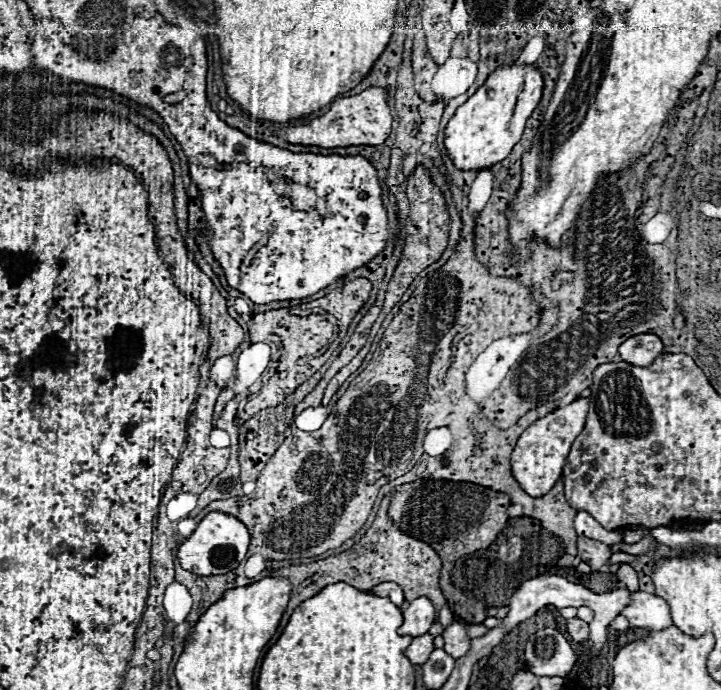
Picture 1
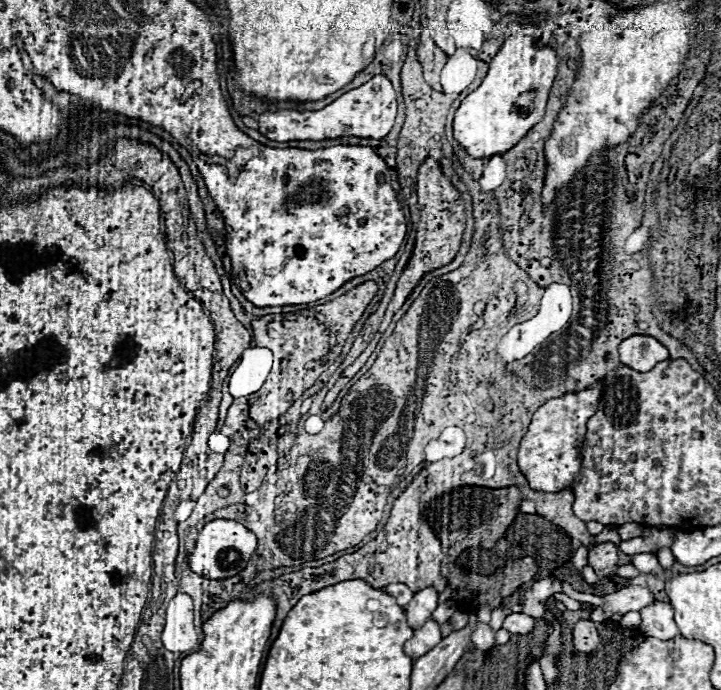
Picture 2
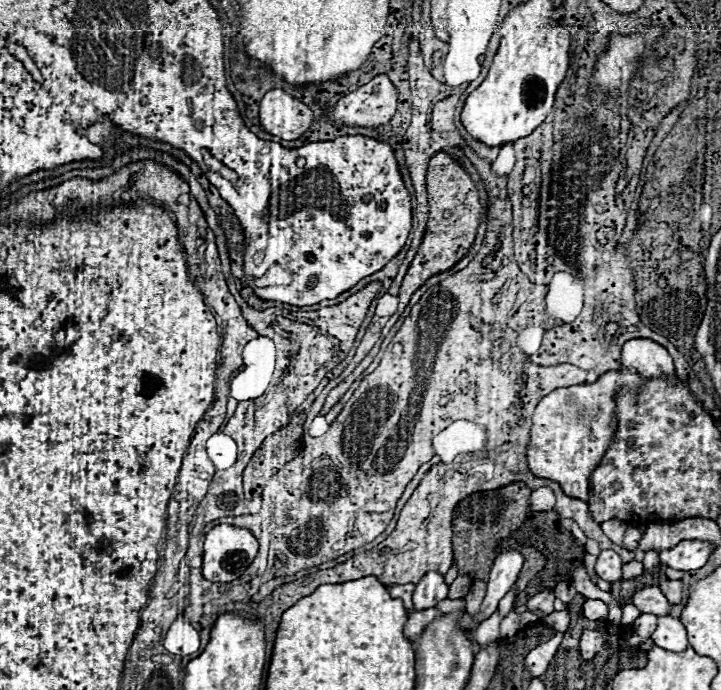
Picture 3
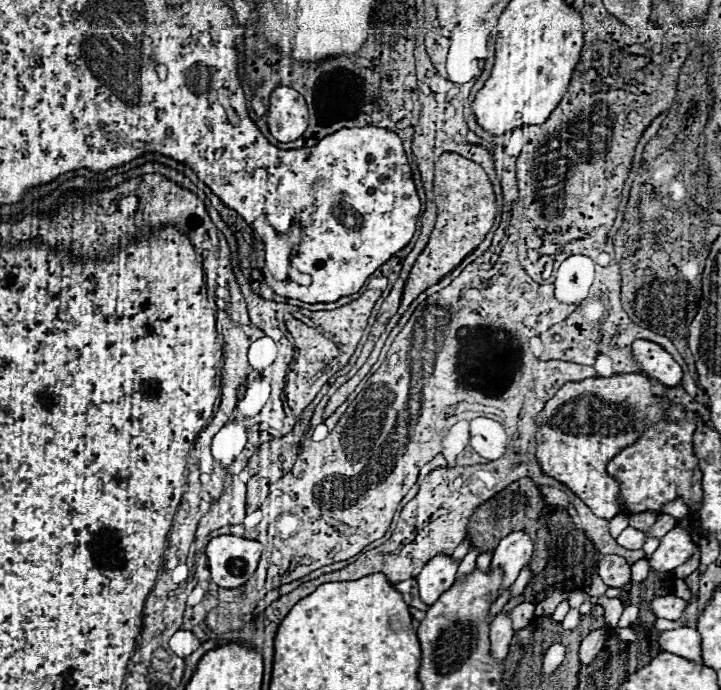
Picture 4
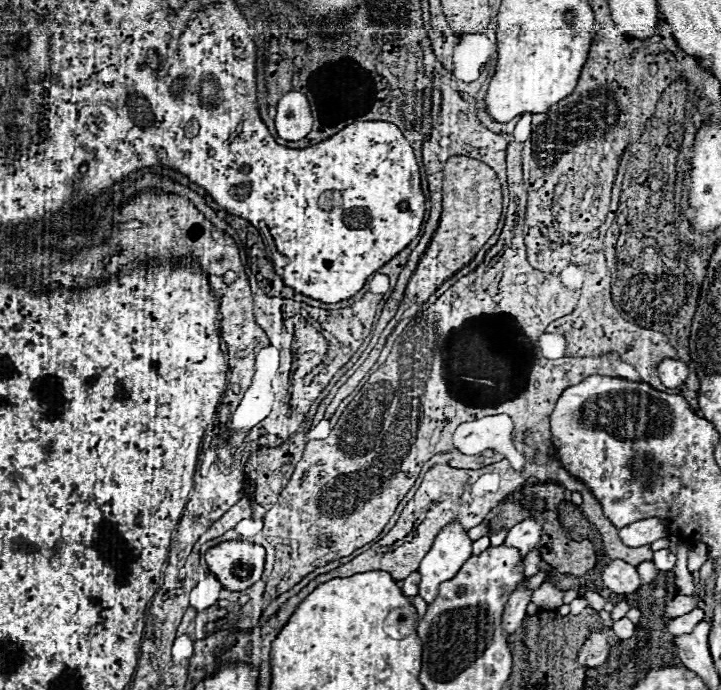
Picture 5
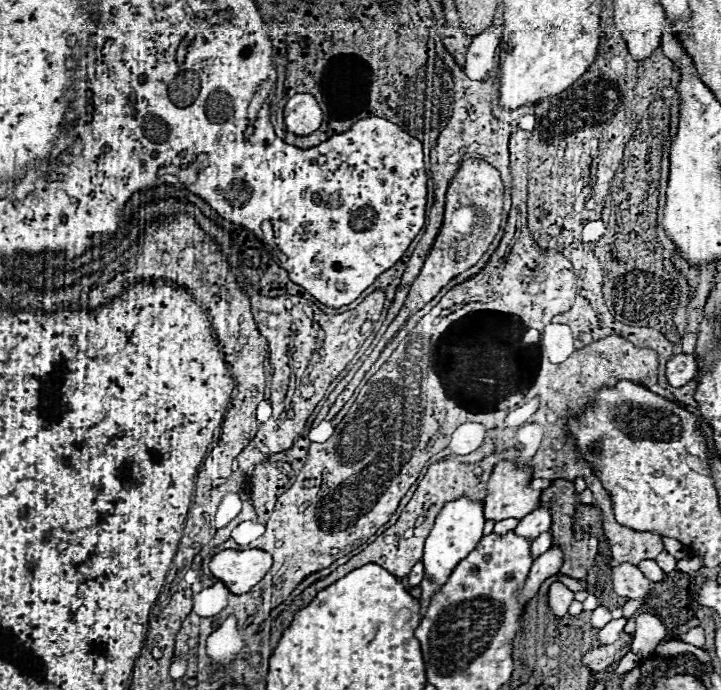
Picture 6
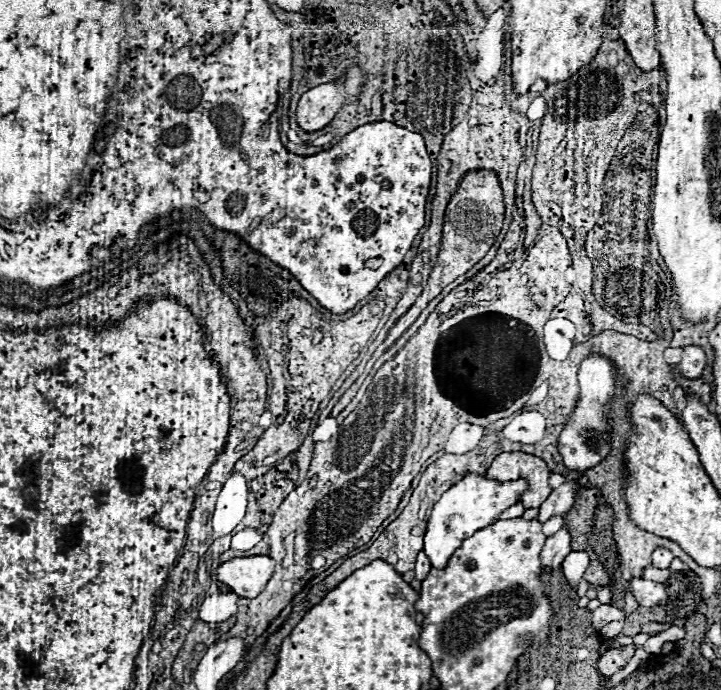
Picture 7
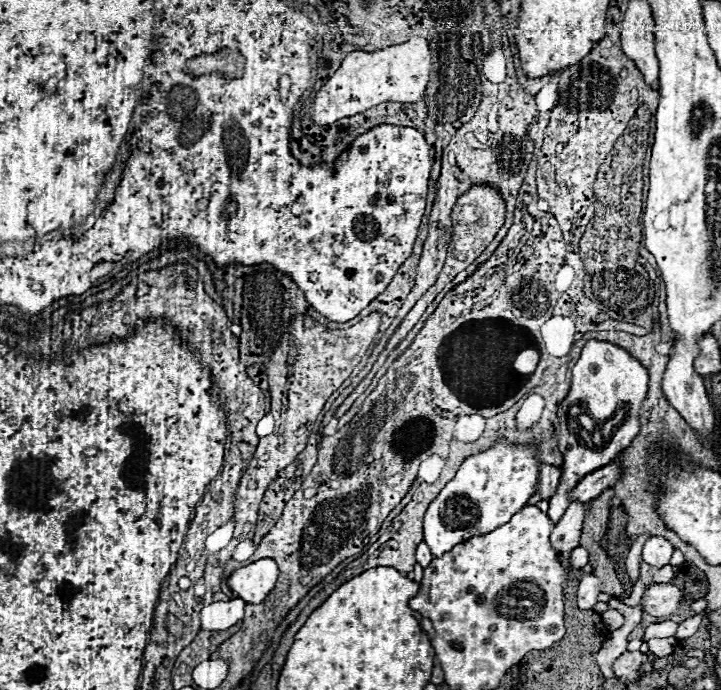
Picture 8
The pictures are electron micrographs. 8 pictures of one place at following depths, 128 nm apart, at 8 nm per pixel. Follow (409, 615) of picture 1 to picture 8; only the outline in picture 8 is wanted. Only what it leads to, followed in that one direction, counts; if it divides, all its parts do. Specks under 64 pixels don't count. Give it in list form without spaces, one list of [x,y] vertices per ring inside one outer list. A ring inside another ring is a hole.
[[[498,438],[488,450],[468,456],[456,476],[440,490],[426,510],[424,542],[430,546],[432,554],[440,558],[444,552],[452,550],[452,546],[464,542],[464,538],[488,534],[488,530],[508,522],[508,518],[536,494],[540,464],[538,442],[514,444],[506,438]]]

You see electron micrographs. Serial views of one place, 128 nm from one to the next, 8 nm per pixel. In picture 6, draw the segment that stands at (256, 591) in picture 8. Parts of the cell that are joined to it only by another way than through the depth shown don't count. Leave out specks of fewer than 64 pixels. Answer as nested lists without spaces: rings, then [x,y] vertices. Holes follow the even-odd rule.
[[[252,548],[252,550],[224,550],[224,552],[218,552],[210,560],[210,572],[218,580],[222,580],[232,594],[248,594],[266,576],[266,572],[270,568],[272,568],[272,556],[264,550],[258,550],[258,548]]]

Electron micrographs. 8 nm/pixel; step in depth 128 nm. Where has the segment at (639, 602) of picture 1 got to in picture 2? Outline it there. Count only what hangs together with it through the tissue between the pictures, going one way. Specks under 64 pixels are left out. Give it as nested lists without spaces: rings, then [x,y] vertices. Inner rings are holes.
[[[654,602],[646,608],[640,610],[642,616],[642,632],[646,636],[654,636],[660,640],[672,640],[680,636],[680,630],[674,622],[674,610],[670,604],[664,602]]]

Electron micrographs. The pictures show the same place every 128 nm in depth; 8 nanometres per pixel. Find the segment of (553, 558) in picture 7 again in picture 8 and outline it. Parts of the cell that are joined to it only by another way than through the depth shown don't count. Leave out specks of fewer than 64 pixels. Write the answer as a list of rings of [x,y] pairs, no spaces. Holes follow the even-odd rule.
[[[570,502],[564,516],[556,524],[550,542],[556,552],[570,552],[580,546],[580,534],[584,526],[584,518],[588,514],[586,502]]]

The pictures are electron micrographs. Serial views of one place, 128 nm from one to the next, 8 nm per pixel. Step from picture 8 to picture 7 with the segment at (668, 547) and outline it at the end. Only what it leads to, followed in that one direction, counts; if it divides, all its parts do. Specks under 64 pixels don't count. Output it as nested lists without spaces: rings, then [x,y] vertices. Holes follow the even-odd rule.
[[[656,548],[652,552],[652,566],[656,568],[670,568],[670,562],[674,560],[672,552],[670,550],[664,550],[664,548]]]

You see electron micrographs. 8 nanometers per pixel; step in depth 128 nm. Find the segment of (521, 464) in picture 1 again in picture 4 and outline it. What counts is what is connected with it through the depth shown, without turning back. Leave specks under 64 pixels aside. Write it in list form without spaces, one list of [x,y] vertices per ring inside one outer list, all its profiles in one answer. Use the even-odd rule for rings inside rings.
[[[614,374],[610,378],[586,378],[582,382],[570,382],[564,384],[544,406],[542,414],[538,416],[538,434],[536,434],[536,458],[540,462],[540,468],[546,476],[556,478],[558,482],[566,484],[578,498],[582,498],[590,510],[606,520],[612,520],[614,516],[624,512],[622,500],[620,500],[620,482],[614,476],[608,476],[606,466],[608,462],[624,450],[624,446],[630,446],[640,438],[640,434],[658,422],[666,420],[666,412],[662,410],[664,400],[662,396],[652,392],[652,382],[644,374]]]

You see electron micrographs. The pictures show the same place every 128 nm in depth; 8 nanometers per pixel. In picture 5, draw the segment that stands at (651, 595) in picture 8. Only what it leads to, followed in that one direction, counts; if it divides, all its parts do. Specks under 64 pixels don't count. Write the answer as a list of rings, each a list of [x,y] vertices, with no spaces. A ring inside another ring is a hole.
[[[612,560],[602,572],[602,580],[614,594],[632,594],[642,586],[636,568],[624,560]]]

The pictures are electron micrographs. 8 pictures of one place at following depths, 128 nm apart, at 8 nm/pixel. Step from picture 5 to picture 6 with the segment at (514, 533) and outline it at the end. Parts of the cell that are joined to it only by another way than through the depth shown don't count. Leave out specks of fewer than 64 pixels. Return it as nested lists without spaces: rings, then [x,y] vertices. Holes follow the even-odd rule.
[[[536,508],[534,512],[530,512],[528,516],[524,516],[518,524],[518,528],[514,530],[516,534],[520,536],[526,536],[526,538],[536,538],[538,534],[542,532],[548,532],[552,526],[552,514],[550,514],[550,508]]]

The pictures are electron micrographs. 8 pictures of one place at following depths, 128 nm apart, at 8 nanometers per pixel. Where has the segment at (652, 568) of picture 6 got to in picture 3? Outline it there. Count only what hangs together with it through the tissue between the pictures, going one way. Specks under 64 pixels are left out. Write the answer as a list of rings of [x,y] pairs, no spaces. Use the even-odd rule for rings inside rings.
[[[636,560],[624,564],[622,570],[624,570],[624,580],[630,580],[630,578],[636,578],[636,576],[642,576],[642,574],[644,574],[642,562],[636,562]]]

